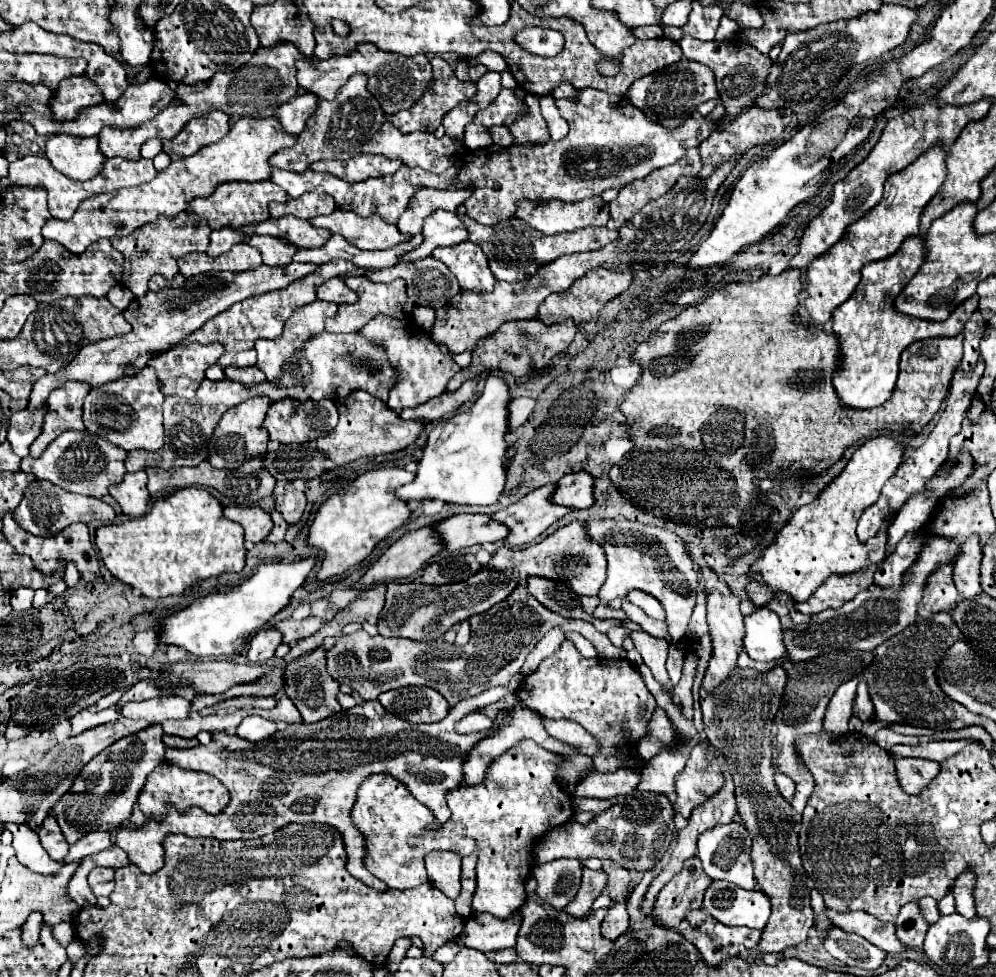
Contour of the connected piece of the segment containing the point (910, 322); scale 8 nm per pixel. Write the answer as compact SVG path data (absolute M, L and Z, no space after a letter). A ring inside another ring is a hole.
M912 234L902 242L900 252L894 252L892 256L880 262L864 265L858 288L840 308L836 308L832 316L834 334L838 334L840 338L842 354L842 370L834 374L834 388L840 400L852 408L870 408L884 404L892 396L902 350L910 342L916 342L920 338L960 334L970 314L978 308L978 294L964 300L964 304L960 304L960 308L956 308L956 312L948 316L948 320L940 322L904 316L894 308L896 296L902 292L902 288L910 282L910 278L920 270L920 266L926 260L924 238L924 234Z

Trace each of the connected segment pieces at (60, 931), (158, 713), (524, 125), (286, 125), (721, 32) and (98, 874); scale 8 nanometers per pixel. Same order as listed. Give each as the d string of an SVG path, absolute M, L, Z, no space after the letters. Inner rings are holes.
M62 922L55 925L53 927L53 934L58 942L65 947L71 942L71 940L74 940L74 942L80 942L80 944L82 944L82 940L80 940L78 936L74 936L74 929L71 923Z
M162 696L162 698L152 698L152 700L142 700L142 702L126 702L120 708L120 714L130 720L146 720L150 724L160 724L164 720L176 718L188 718L188 708L190 702L180 698L180 696Z
M528 94L526 96L526 104L532 112L532 116L528 116L528 120L514 120L510 126L512 138L516 146L526 146L526 144L546 144L550 140L550 132L548 126L540 114L540 104L538 104L538 96Z
M298 94L292 100L288 100L286 104L282 104L276 110L276 116L282 122L282 128L288 134L300 134L306 128L308 118L312 118L312 114L318 108L318 96L316 94Z
M723 15L720 25L717 29L715 39L717 43L732 42L739 32L739 26L736 22Z
M94 868L94 870L88 874L90 886L94 886L94 884L98 884L98 882L110 882L110 880L114 880L112 868Z

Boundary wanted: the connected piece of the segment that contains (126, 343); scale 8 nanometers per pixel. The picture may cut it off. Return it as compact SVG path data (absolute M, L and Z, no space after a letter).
M298 262L286 264L284 268L272 268L262 264L252 272L240 272L236 276L232 276L232 272L224 272L224 276L192 276L186 280L182 288L164 288L160 292L148 292L140 300L132 300L132 304L126 308L126 312L130 312L130 324L134 328L130 334L86 344L68 366L64 366L56 374L46 374L44 378L40 378L32 388L30 408L36 408L40 400L46 400L52 390L60 388L60 384L68 380L84 380L92 386L100 386L124 376L124 364L134 364L140 370L146 366L152 352L160 352L170 344L178 344L194 330L198 330L206 320L224 312L232 304L242 302L256 294L286 288L294 280L318 272L318 268L320 268L318 264L298 264Z

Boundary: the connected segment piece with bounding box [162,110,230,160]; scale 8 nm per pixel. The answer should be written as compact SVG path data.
M210 112L200 120L190 120L176 140L164 140L162 152L166 152L172 160L180 160L196 154L200 148L218 142L228 134L228 116L224 112Z

